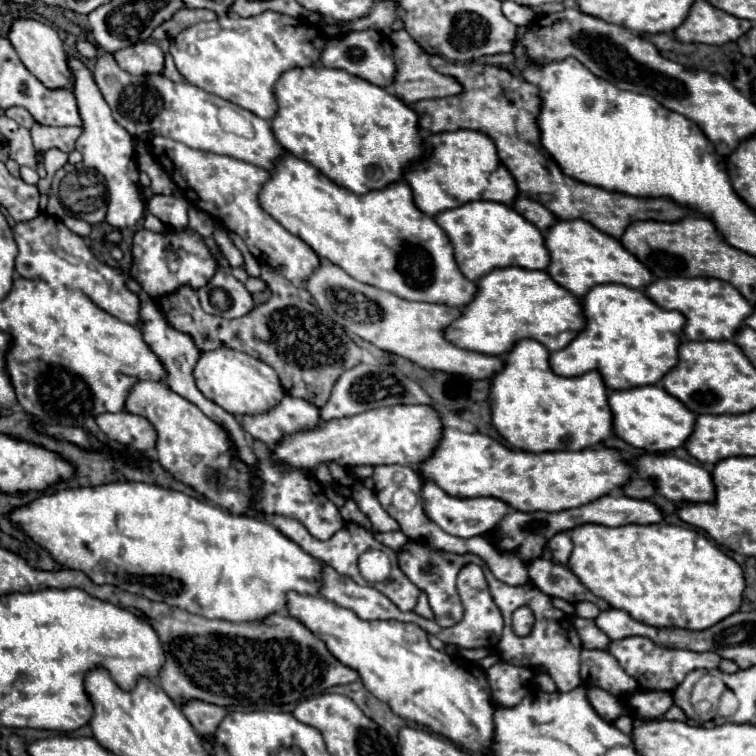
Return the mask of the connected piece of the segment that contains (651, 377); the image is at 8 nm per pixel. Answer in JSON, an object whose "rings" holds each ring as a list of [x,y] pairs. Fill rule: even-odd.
{"rings":[[[598,284],[588,290],[582,298],[582,314],[586,326],[576,334],[576,338],[562,350],[550,352],[550,368],[558,376],[582,376],[586,372],[598,372],[610,390],[626,390],[634,386],[648,386],[662,380],[662,376],[672,370],[678,362],[676,348],[684,340],[682,328],[686,318],[680,312],[668,312],[656,306],[642,290],[634,290],[622,284]]]}

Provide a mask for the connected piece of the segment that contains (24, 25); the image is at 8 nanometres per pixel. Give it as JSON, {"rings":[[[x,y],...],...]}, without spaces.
{"rings":[[[14,20],[12,30],[10,30],[10,42],[16,48],[20,60],[24,62],[24,66],[46,86],[52,90],[60,90],[60,88],[72,88],[74,84],[74,76],[72,70],[68,66],[68,52],[64,48],[64,42],[60,40],[60,36],[56,34],[56,30],[44,22],[38,20]]]}

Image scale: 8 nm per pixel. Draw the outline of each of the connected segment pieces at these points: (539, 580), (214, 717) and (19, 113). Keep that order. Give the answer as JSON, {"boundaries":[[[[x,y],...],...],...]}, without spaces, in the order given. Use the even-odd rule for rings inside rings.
{"boundaries":[[[[546,558],[532,560],[528,564],[528,574],[532,584],[536,584],[536,588],[540,588],[548,596],[558,596],[572,604],[590,600],[598,604],[602,610],[610,608],[604,600],[600,600],[588,588],[584,588],[584,584],[580,584],[580,580],[568,570],[568,566],[562,566],[554,560],[546,560]]],[[[192,700],[192,702],[184,704],[182,712],[200,736],[216,732],[216,728],[220,726],[224,716],[228,714],[224,708],[214,706],[214,704],[206,704],[206,702],[200,702],[200,700]]],[[[8,108],[6,110],[6,116],[10,116],[10,118],[14,118],[18,124],[22,124],[24,128],[30,128],[32,124],[34,124],[34,118],[28,114],[28,110],[24,110],[24,108]]]]}

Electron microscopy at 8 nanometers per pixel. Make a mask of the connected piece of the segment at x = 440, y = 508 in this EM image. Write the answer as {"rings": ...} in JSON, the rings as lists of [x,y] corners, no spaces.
{"rings":[[[426,480],[422,486],[422,500],[424,500],[424,514],[436,522],[444,532],[458,536],[458,538],[472,538],[484,536],[496,528],[502,516],[508,512],[508,506],[498,498],[452,498],[444,490],[440,490],[434,482]]]}

